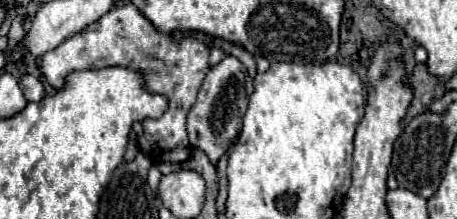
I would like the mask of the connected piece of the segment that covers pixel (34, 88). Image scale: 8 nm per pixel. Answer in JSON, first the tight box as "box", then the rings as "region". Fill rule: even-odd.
{"box":[19,74,45,102],"region":[[[31,74],[21,76],[19,84],[21,84],[21,90],[23,90],[27,102],[39,102],[39,100],[45,96],[45,88],[43,88],[43,84],[41,84],[37,78],[33,78]]]}

